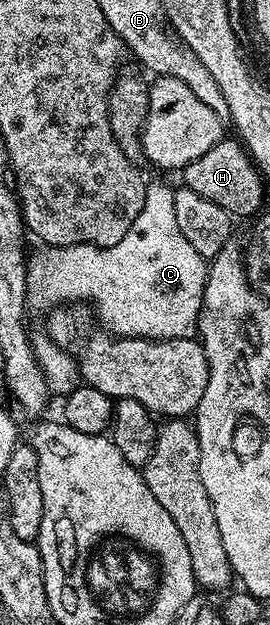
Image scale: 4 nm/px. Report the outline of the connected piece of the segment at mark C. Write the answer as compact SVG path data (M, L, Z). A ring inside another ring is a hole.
M149 182L146 186L146 201L142 205L142 213L138 213L138 217L134 217L134 225L130 225L130 229L126 233L126 237L122 237L122 241L118 241L114 245L110 245L109 247L95 247L92 243L79 243L78 245L66 245L65 247L50 247L45 246L43 249L44 251L40 251L37 253L36 256L31 256L30 259L30 266L27 268L28 272L28 286L34 292L34 299L36 297L37 301L40 303L52 303L50 305L72 305L75 304L77 301L84 301L80 299L89 299L90 302L96 306L96 315L95 318L99 320L101 319L103 330L111 333L113 336L116 337L123 337L125 339L191 339L193 336L197 334L198 331L198 324L200 321L200 306L204 304L204 286L206 285L206 281L208 280L208 263L206 260L201 257L199 253L193 247L190 246L190 241L186 241L186 237L182 237L182 229L178 229L178 220L176 218L176 214L174 213L174 197L176 196L175 190L170 186L167 187L164 183L152 183Z

